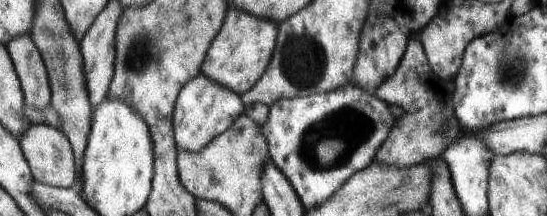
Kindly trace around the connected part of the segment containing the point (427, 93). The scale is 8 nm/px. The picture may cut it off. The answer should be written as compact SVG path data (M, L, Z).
M410 39L396 73L377 89L379 98L384 99L389 105L394 103L401 106L403 115L397 119L397 125L381 145L374 162L406 168L441 157L448 148L445 133L449 131L451 117L455 114L452 102L455 92L456 85L453 80L443 81L433 73L421 41Z

